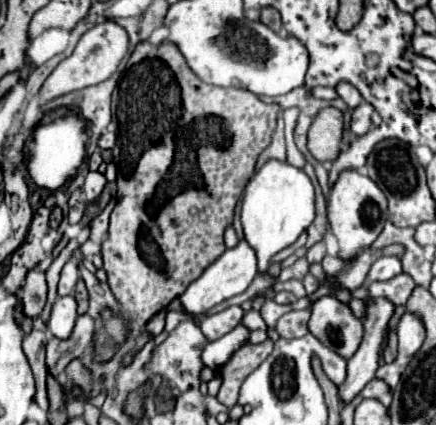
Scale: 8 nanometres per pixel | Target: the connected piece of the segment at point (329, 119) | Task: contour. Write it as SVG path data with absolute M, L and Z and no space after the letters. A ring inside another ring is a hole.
M327 106L313 118L313 124L308 131L307 147L317 162L335 160L339 156L341 132L343 132L341 110Z

